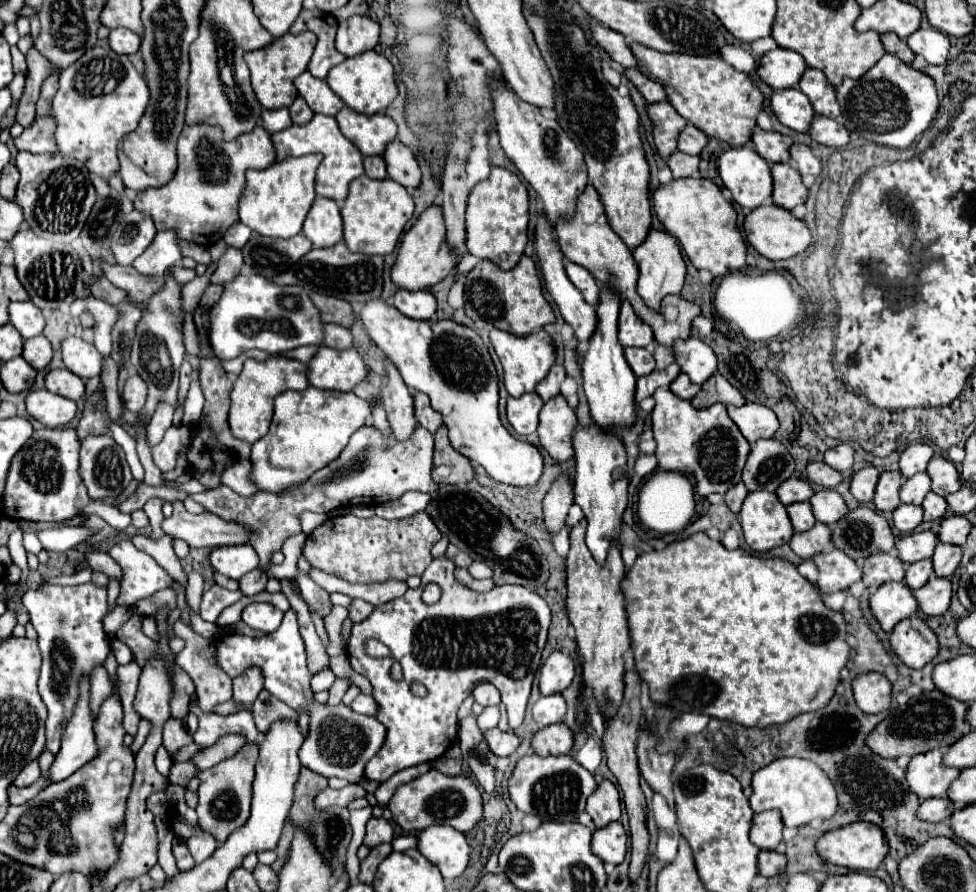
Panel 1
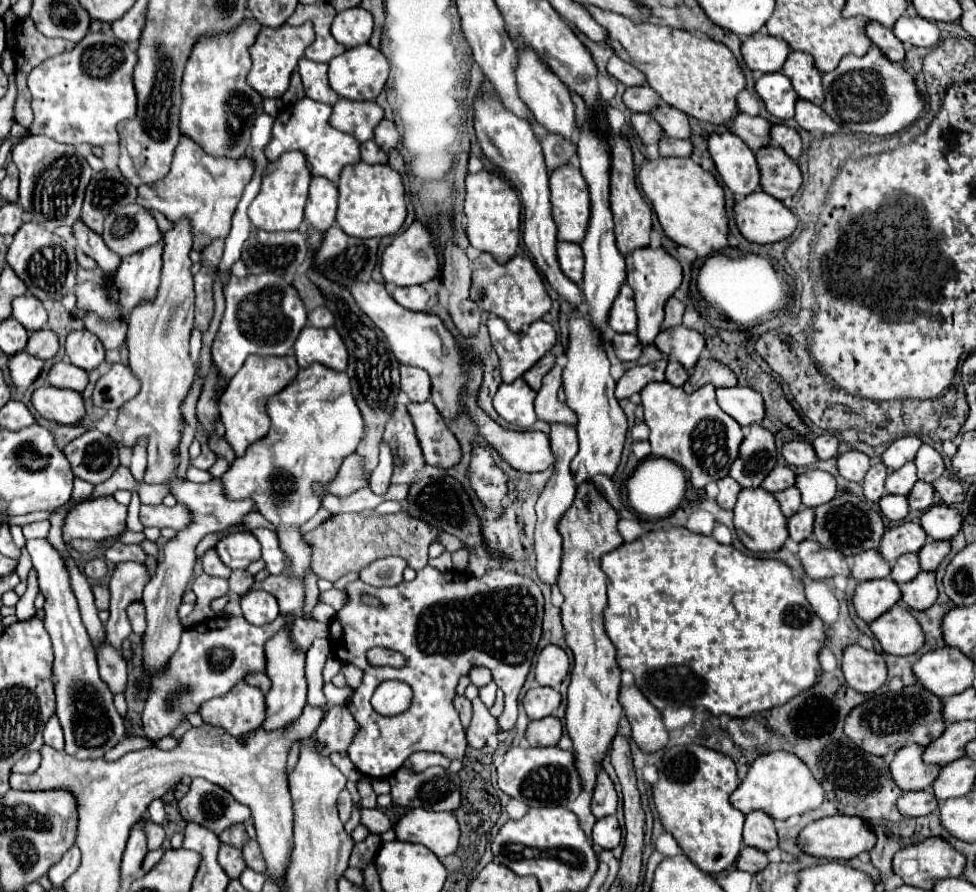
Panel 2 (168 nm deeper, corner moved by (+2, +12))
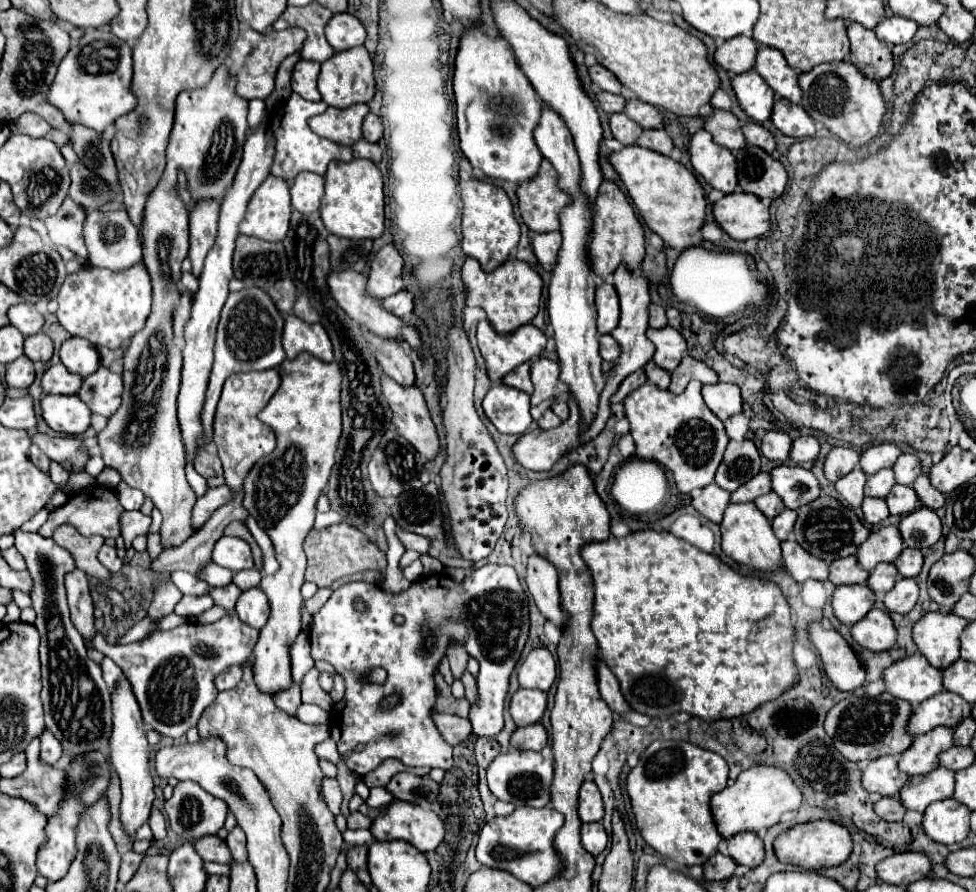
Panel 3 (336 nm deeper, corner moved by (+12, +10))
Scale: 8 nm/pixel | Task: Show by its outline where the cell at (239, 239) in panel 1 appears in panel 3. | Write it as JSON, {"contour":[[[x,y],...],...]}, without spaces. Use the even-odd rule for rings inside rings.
{"contour":[[[251,100],[249,102],[249,128],[255,130],[263,124],[263,116],[265,116],[265,104],[263,100]]]}

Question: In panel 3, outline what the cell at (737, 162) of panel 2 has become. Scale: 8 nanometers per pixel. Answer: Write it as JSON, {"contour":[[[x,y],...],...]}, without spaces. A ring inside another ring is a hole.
{"contour":[[[699,130],[689,146],[691,164],[713,188],[731,194],[737,190],[737,162],[731,150],[717,146],[707,130]]]}

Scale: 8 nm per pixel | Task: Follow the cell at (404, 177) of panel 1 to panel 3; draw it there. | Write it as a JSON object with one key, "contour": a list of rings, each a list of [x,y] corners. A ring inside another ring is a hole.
{"contour":[[[367,114],[365,120],[363,120],[363,138],[369,140],[369,142],[379,142],[379,138],[383,136],[383,126],[381,126],[381,120],[379,116],[375,114]]]}

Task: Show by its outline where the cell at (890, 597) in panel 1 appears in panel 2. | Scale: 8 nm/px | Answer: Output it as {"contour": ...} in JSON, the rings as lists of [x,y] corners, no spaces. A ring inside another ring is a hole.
{"contour":[[[891,578],[861,582],[861,584],[857,584],[855,594],[853,594],[855,612],[865,622],[877,620],[899,600],[901,600],[899,584],[893,582]]]}

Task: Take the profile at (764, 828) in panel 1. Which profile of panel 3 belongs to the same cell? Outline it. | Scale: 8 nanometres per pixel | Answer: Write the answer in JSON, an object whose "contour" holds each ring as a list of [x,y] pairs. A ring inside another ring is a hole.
{"contour":[[[739,832],[737,836],[731,836],[727,840],[727,848],[737,864],[745,864],[749,868],[759,866],[765,856],[763,840],[755,832]]]}

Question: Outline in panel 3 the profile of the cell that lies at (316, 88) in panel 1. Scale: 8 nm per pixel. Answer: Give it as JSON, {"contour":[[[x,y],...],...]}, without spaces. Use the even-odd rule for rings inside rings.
{"contour":[[[299,60],[293,68],[293,78],[291,78],[291,86],[293,92],[297,92],[299,96],[319,102],[321,94],[317,90],[317,76],[319,76],[319,64],[317,62],[307,62],[307,60]]]}

